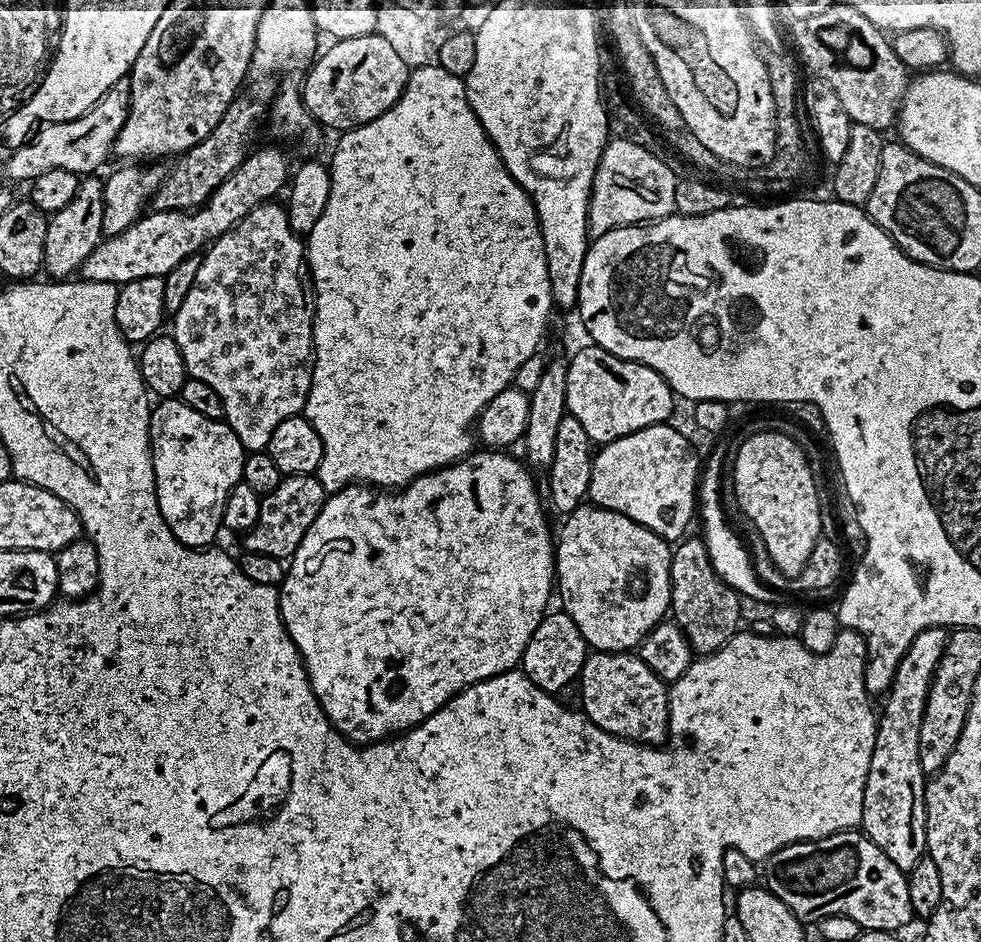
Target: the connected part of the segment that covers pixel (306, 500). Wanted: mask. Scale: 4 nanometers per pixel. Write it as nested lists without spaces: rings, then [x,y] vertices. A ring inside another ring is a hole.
[[[315,475],[284,476],[277,488],[262,497],[258,522],[254,522],[252,529],[243,537],[245,544],[243,547],[249,552],[270,554],[274,558],[287,561],[298,550],[314,518],[318,518],[325,499],[324,488]]]

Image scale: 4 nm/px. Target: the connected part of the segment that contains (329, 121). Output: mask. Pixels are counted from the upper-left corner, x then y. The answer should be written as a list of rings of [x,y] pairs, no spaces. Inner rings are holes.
[[[379,34],[346,38],[329,45],[303,77],[304,104],[313,121],[321,120],[326,127],[337,128],[337,133],[343,134],[394,107],[408,84],[410,69]]]

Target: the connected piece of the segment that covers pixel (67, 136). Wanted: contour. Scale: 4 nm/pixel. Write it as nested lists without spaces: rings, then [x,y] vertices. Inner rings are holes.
[[[127,79],[118,81],[90,110],[78,118],[55,124],[44,124],[19,148],[11,149],[8,160],[8,176],[12,180],[30,182],[46,170],[70,170],[77,174],[92,174],[113,155],[116,139],[128,117],[130,84]],[[37,135],[37,136],[36,136]],[[36,136],[36,137],[35,137]]]

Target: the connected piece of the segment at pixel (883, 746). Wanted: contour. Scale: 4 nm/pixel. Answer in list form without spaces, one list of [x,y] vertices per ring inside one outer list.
[[[944,626],[922,630],[902,654],[883,697],[884,709],[878,712],[874,754],[870,754],[870,770],[866,774],[860,819],[862,831],[890,862],[894,862],[894,866],[898,866],[898,870],[906,874],[926,855],[926,773],[922,770],[918,742],[922,738],[928,695],[934,686],[932,679],[940,668],[940,659],[948,644],[948,632]]]

